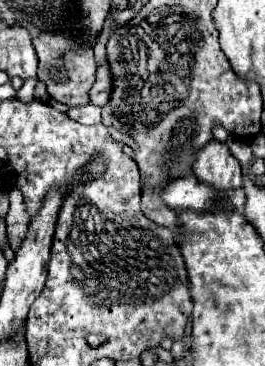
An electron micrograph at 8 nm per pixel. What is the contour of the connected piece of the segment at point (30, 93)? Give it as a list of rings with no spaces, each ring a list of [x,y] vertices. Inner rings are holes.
[[[36,78],[26,80],[26,82],[24,82],[24,86],[18,90],[18,98],[20,98],[22,102],[30,102],[30,100],[34,98],[34,88],[36,88],[36,84],[38,84],[38,80],[36,80]]]

